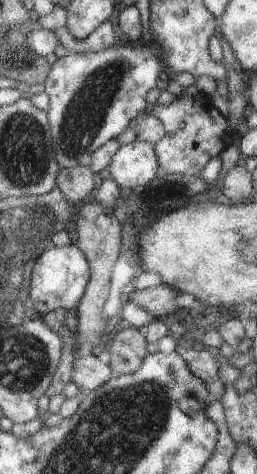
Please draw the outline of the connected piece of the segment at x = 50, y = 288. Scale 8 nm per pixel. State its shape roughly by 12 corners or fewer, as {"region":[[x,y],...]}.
{"region":[[77,244],[50,245],[34,265],[41,315],[76,309],[90,279]]}

